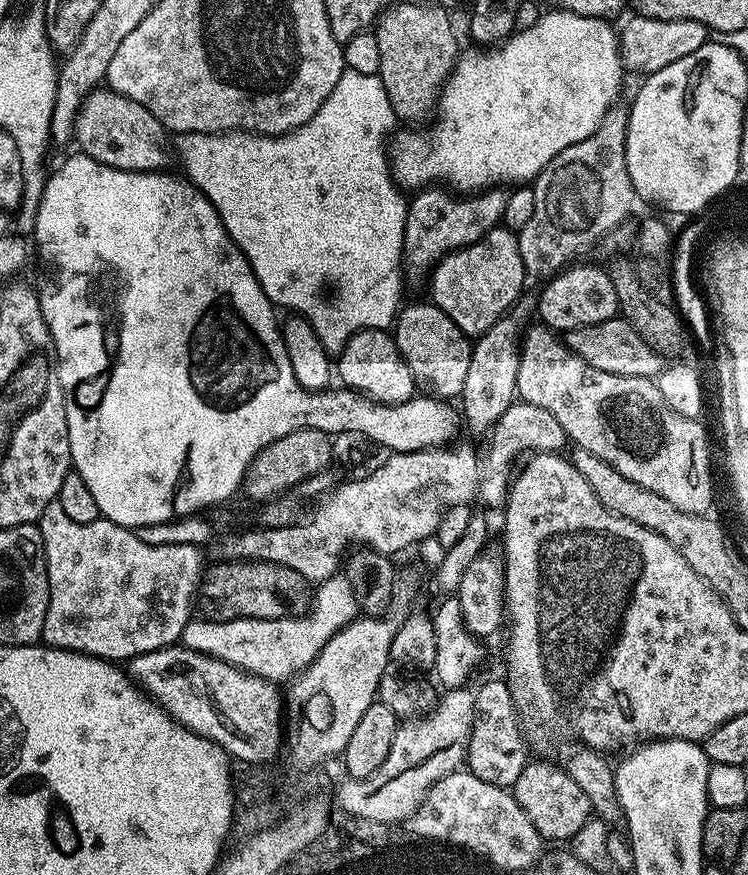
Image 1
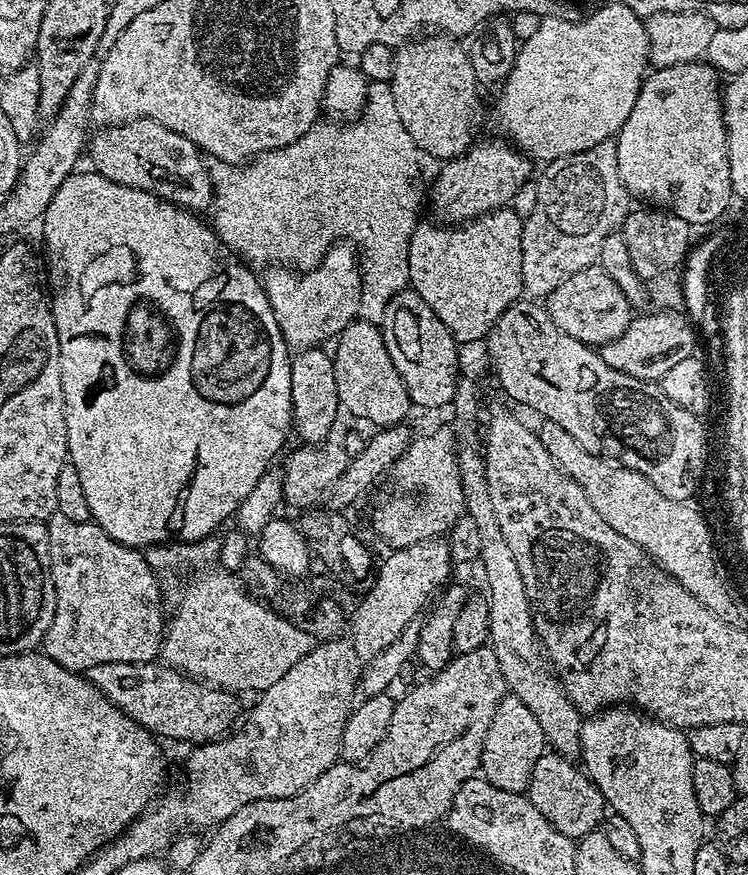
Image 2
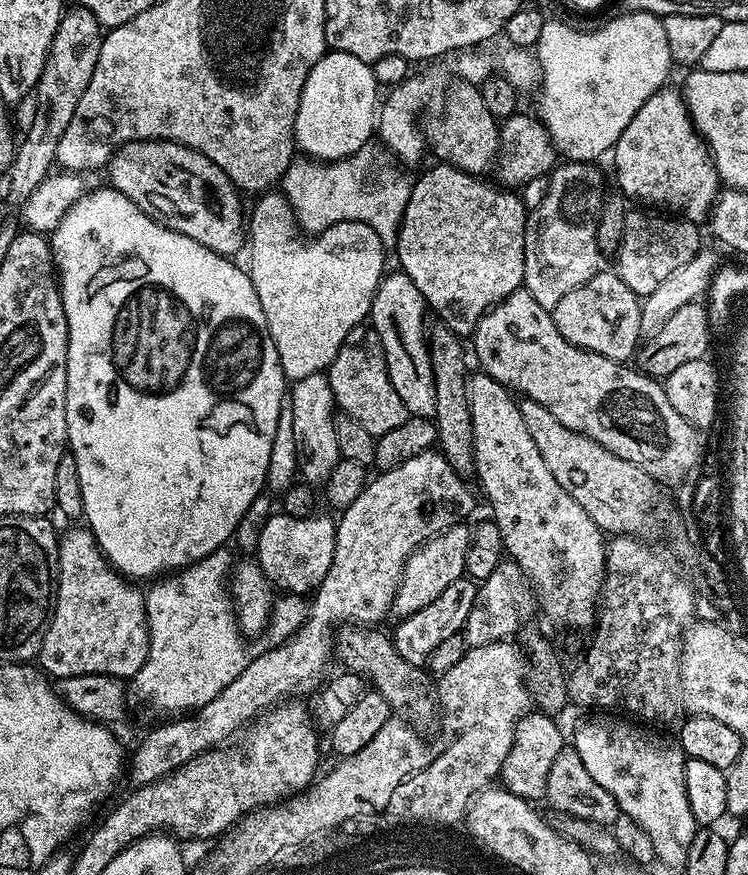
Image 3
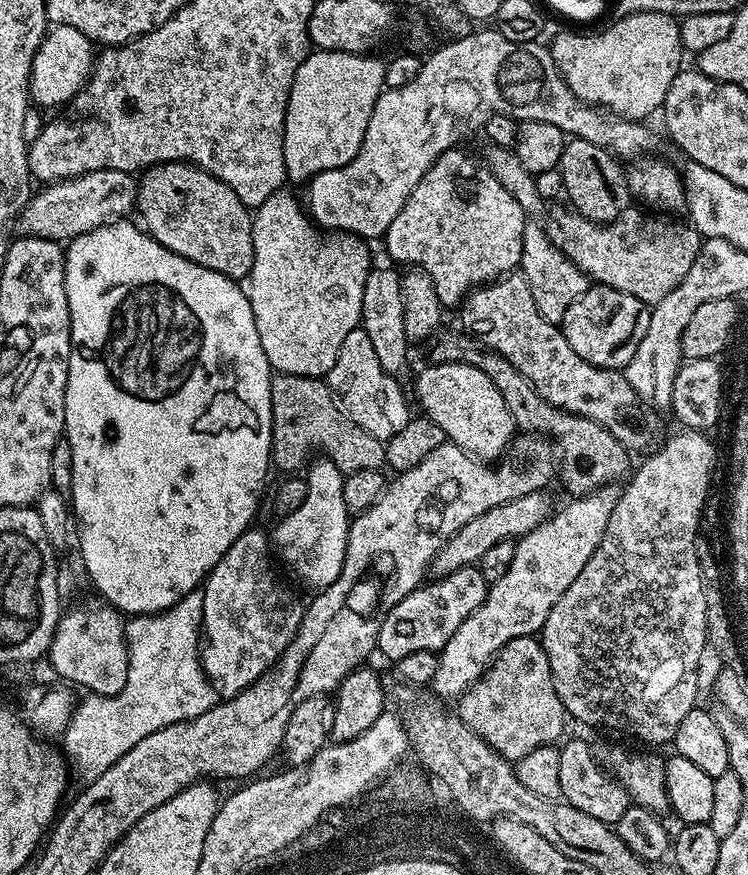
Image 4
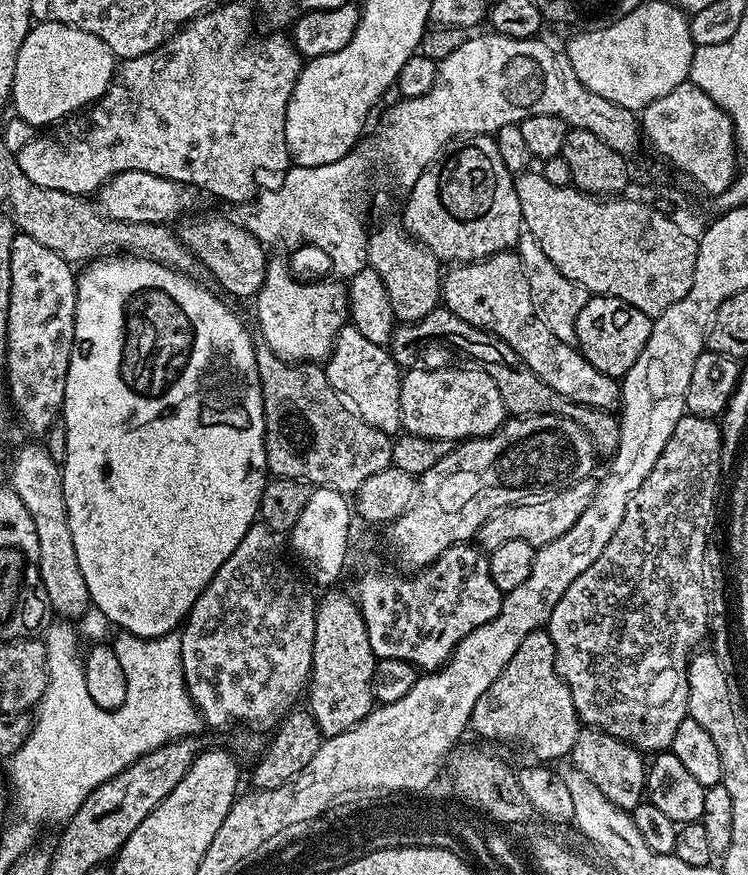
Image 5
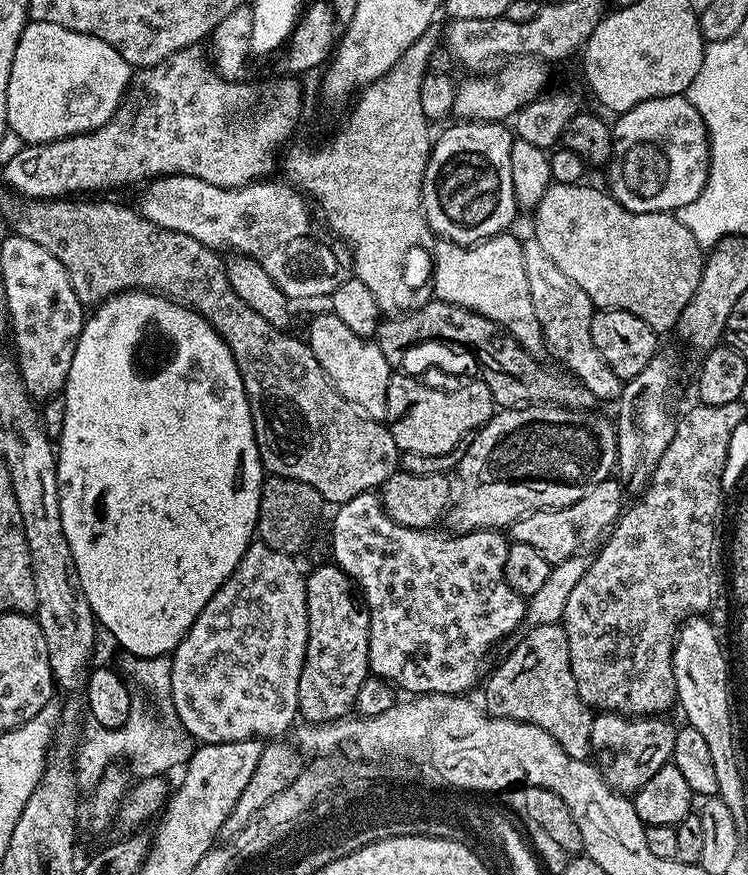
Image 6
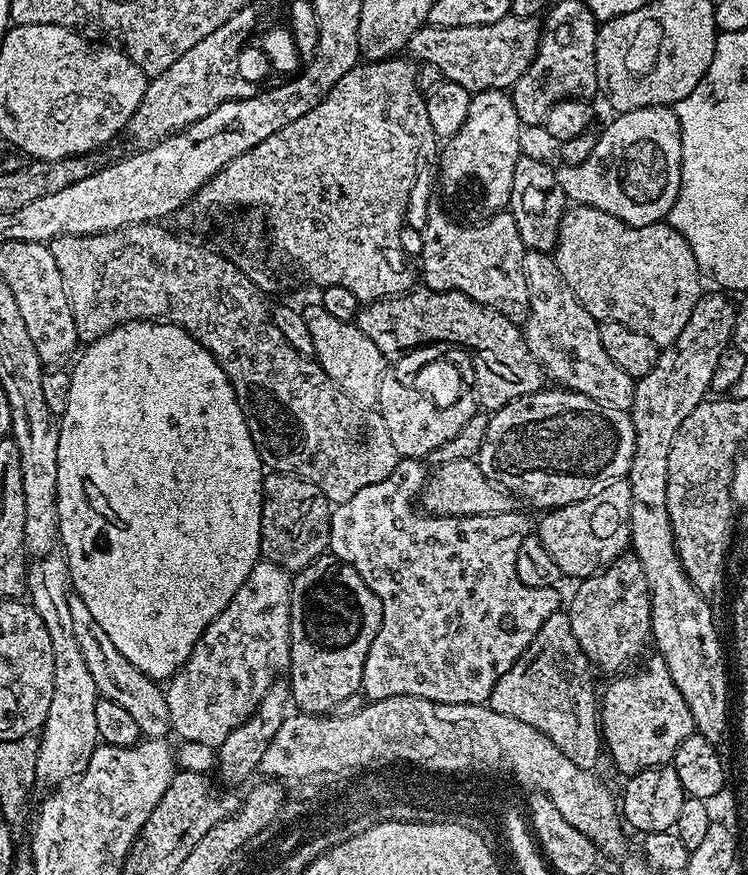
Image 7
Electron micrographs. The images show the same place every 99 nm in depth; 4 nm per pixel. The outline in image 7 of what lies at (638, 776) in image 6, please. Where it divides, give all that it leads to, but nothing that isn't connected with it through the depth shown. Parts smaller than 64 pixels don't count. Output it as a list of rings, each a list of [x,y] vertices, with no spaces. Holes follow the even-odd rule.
[[[650,656],[643,661],[644,668],[637,667],[627,674],[617,675],[613,679],[617,680],[605,692],[603,689],[598,700],[603,747],[607,755],[608,752],[612,755],[624,778],[642,770],[671,765],[678,746],[693,736],[696,726],[690,706],[686,706],[686,698],[682,698],[678,686],[674,686],[663,656]]]

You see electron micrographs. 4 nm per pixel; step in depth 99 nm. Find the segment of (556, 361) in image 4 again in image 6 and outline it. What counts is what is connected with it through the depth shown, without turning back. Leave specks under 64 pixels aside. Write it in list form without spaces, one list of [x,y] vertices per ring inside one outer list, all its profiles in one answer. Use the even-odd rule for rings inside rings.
[[[511,231],[500,232],[480,244],[469,245],[437,239],[432,249],[430,288],[435,299],[482,314],[482,318],[490,318],[490,322],[513,336],[526,351],[540,354],[546,345],[534,314],[530,282],[526,282],[524,246],[521,237],[512,235]]]

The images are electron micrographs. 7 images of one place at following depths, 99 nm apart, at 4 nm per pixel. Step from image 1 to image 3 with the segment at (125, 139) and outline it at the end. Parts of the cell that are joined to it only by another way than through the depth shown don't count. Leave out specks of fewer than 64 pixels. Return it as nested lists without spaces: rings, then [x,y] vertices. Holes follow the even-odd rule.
[[[135,140],[112,155],[107,172],[107,183],[126,194],[138,210],[162,226],[194,238],[206,250],[232,258],[240,247],[245,247],[246,208],[240,205],[241,193],[206,154],[174,140]]]

